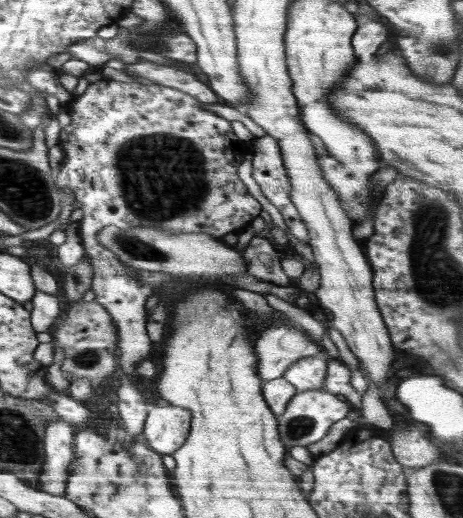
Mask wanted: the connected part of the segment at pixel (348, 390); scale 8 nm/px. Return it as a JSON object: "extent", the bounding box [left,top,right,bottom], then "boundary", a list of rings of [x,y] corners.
{"extent":[322,359,362,413],"boundary":[[[330,359],[322,390],[343,395],[353,405],[357,413],[360,413],[360,409],[362,409],[361,396],[352,388],[350,378],[352,378],[351,369],[346,364],[339,359]]]}

